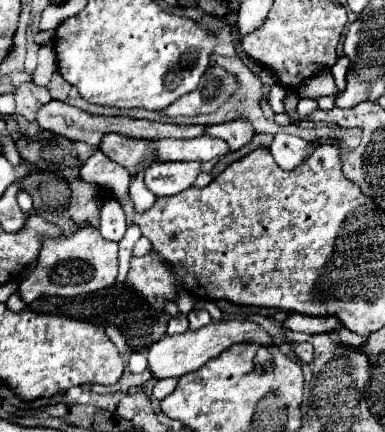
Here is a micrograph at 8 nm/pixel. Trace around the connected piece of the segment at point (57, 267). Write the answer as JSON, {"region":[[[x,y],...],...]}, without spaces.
{"region":[[[83,227],[63,239],[43,239],[35,269],[19,285],[23,301],[31,303],[43,295],[75,297],[111,287],[117,277],[117,243],[107,241],[95,227]]]}

